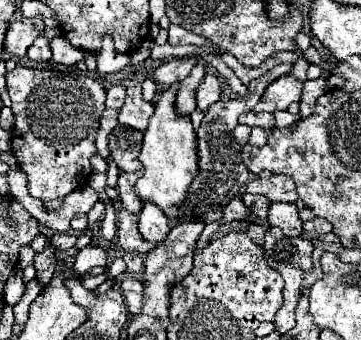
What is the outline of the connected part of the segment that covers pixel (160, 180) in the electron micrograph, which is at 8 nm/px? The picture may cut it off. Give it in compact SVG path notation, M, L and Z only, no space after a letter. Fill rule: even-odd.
M178 84L166 88L156 102L156 110L150 116L148 128L144 130L144 142L142 142L142 150L140 150L140 162L144 166L142 178L134 186L134 190L142 198L142 202L156 204L170 222L174 222L178 218L178 210L188 194L188 186L192 184L192 180L196 178L196 172L198 172L196 132L194 132L190 118L176 116L176 110L174 110L176 90L178 90Z

